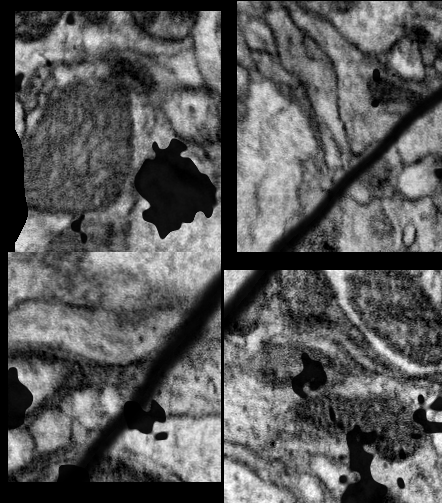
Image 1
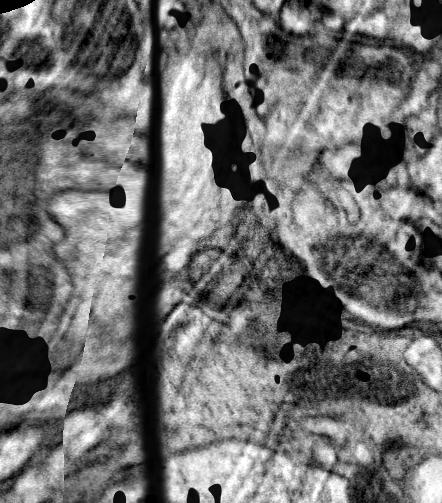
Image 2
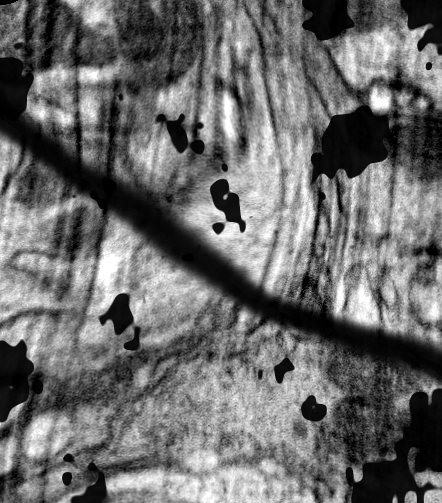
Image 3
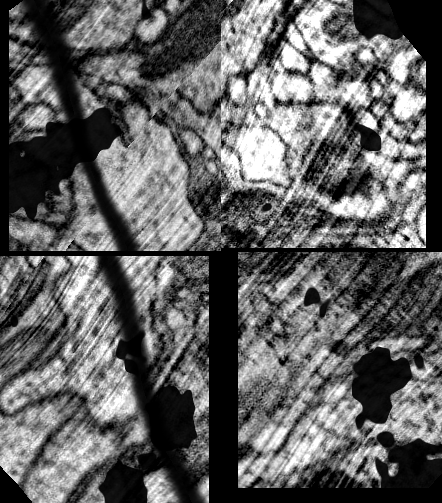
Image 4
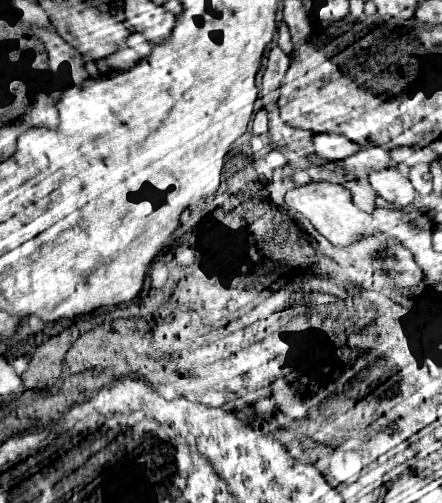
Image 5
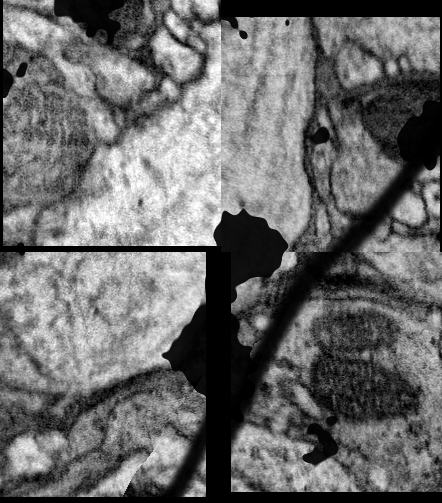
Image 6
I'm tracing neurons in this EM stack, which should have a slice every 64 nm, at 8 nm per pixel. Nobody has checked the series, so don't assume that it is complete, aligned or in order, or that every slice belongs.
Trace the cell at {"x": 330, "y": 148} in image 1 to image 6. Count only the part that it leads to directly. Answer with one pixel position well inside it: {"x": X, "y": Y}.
{"x": 322, "y": 223}

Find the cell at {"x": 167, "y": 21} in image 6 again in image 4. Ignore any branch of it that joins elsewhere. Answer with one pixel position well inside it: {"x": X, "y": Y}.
{"x": 39, "y": 116}

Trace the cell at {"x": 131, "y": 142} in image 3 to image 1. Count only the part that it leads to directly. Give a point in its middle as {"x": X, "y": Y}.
{"x": 195, "y": 114}

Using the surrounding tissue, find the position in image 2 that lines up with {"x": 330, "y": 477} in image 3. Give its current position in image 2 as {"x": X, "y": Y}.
{"x": 294, "y": 436}

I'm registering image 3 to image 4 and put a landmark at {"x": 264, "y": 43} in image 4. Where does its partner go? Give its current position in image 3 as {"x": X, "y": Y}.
{"x": 430, "y": 243}

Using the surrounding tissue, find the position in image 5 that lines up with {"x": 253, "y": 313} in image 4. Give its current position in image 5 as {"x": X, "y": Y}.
{"x": 187, "y": 313}

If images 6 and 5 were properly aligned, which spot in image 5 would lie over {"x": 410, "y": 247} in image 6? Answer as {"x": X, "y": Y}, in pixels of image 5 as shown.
{"x": 393, "y": 222}

